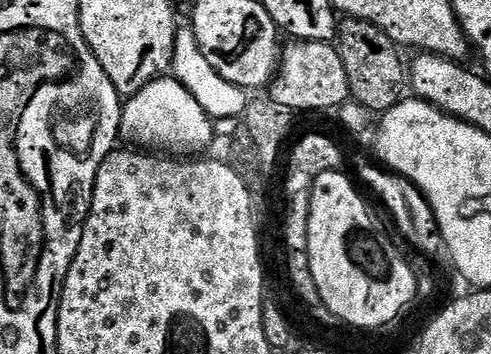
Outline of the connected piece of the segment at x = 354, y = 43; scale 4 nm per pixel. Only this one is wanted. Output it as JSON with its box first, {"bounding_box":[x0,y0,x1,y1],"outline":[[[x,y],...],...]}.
{"bounding_box":[338,17,406,115],"outline":[[[349,17],[339,26],[338,48],[346,67],[351,96],[357,102],[373,114],[382,115],[401,101],[403,93],[400,92],[406,89],[406,61],[404,65],[396,38],[374,23]]]}

